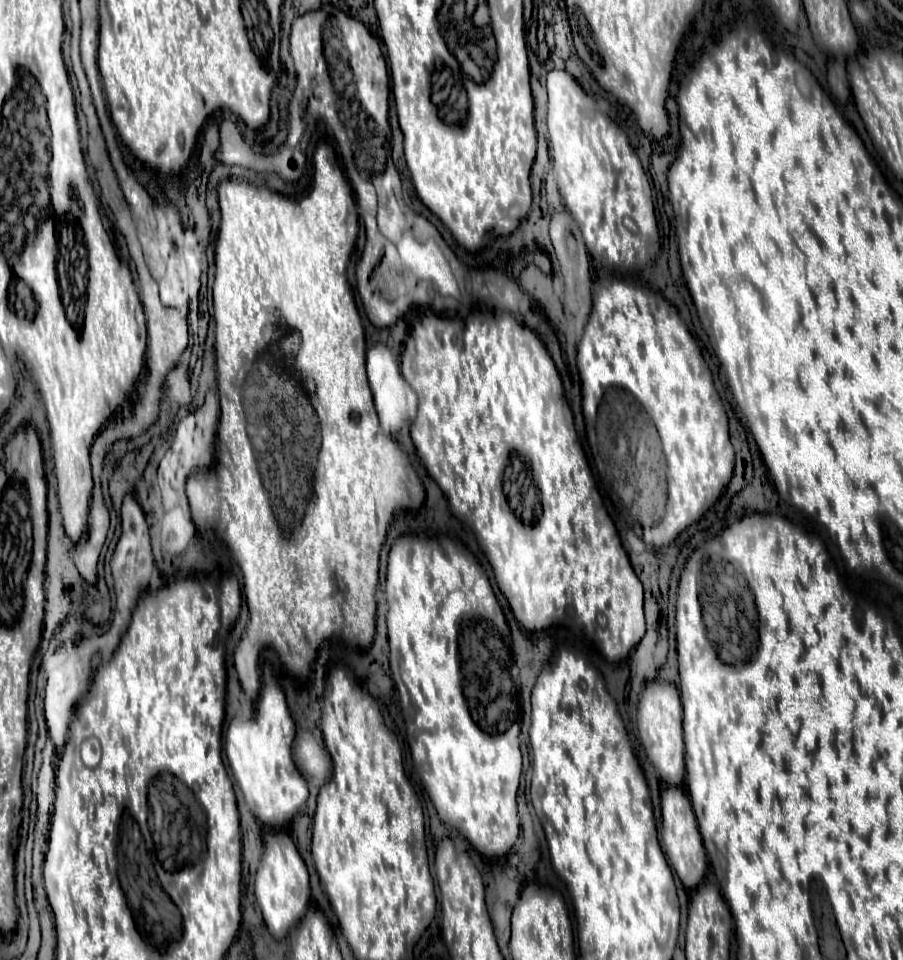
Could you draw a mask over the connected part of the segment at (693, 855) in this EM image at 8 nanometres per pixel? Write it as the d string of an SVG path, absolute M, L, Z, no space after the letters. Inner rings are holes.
M682 787L662 791L662 849L670 867L686 889L694 889L704 879L708 867L706 851L698 825L694 825L694 813L690 813L690 801L686 801L686 791Z

